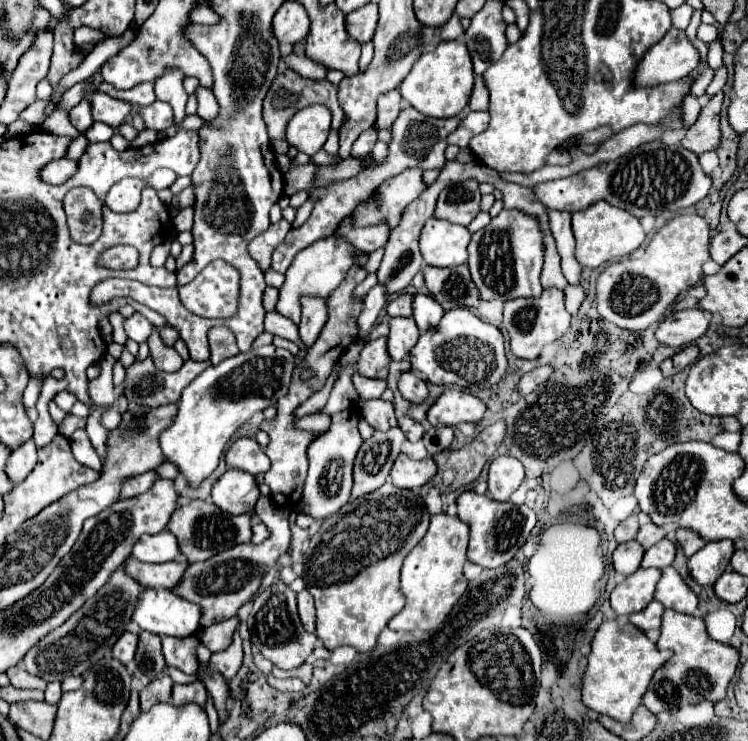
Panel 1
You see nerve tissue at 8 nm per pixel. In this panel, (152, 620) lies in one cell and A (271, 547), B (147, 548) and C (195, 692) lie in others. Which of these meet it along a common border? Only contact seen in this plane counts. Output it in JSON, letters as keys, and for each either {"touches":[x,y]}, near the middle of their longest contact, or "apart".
{"A":{"touches":[190,601]},"B":"apart","C":"apart"}

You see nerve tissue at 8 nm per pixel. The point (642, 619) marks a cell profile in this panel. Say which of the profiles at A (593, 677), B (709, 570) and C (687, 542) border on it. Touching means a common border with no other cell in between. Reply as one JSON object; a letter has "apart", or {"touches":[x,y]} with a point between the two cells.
{"A":{"touches":[635,625]},"B":"apart","C":"apart"}

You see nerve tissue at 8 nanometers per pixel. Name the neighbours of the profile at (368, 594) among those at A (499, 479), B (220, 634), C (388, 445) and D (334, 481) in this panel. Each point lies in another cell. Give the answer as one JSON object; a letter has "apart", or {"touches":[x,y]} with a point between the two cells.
{"A":"apart","B":"apart","C":{"touches":[371,492]},"D":{"touches":[336,511]}}

